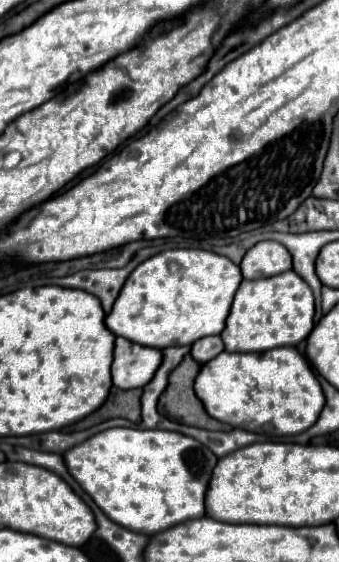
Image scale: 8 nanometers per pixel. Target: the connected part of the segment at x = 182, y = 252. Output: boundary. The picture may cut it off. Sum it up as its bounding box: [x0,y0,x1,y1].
[106,249,242,349]

